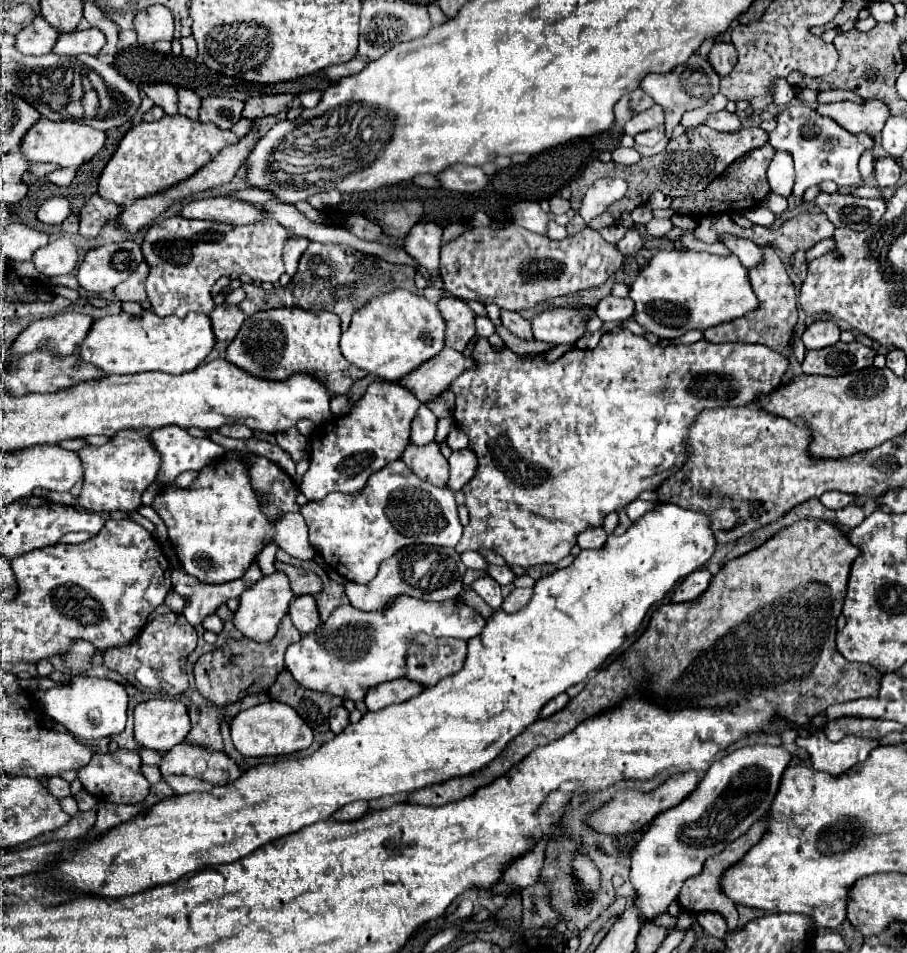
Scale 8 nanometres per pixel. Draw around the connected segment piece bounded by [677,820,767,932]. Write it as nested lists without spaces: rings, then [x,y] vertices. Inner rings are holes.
[[[761,820],[761,822],[755,822],[739,840],[733,840],[731,844],[727,844],[727,848],[723,848],[723,852],[719,852],[719,856],[709,856],[709,858],[705,860],[703,872],[701,872],[699,876],[691,876],[691,880],[685,880],[685,882],[683,882],[683,888],[681,888],[679,898],[677,898],[681,910],[691,912],[691,914],[717,912],[717,914],[721,914],[721,916],[725,918],[727,930],[733,932],[733,930],[737,928],[737,910],[735,910],[735,904],[733,904],[727,896],[723,896],[723,894],[719,892],[719,878],[721,878],[721,874],[723,874],[731,864],[735,864],[735,862],[747,852],[747,848],[751,848],[755,842],[759,842],[759,838],[763,836],[765,830],[767,830],[767,826],[763,824],[763,820]]]

